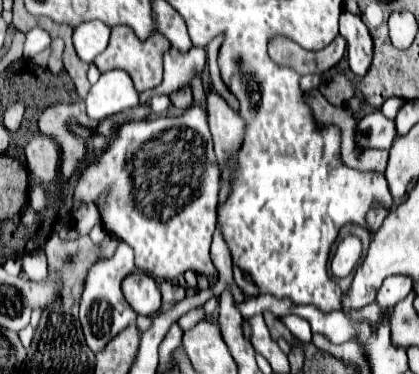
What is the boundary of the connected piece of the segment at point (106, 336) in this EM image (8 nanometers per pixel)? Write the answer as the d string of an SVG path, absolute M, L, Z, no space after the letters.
M120 242L112 258L102 258L94 262L94 266L86 274L84 292L80 298L80 324L86 344L90 346L92 352L100 352L106 346L106 342L110 342L120 330L136 322L136 314L130 308L130 304L126 304L120 290L120 282L132 270L134 270L134 252L130 250L130 246L126 246L126 242Z

